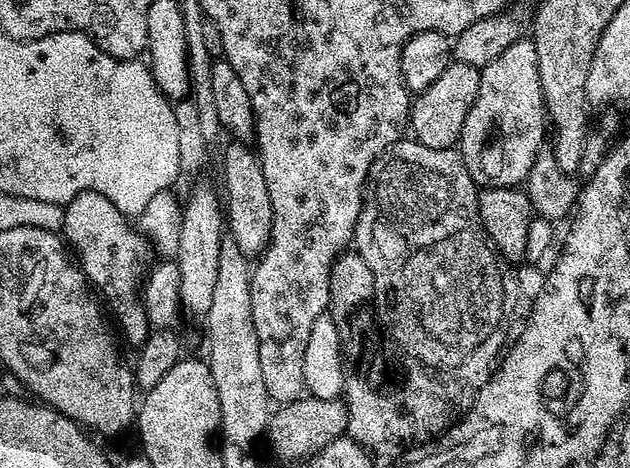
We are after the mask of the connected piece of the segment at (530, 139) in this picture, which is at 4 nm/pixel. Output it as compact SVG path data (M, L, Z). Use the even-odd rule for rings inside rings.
M521 38L507 46L498 58L494 58L482 69L480 93L474 106L470 106L470 114L466 114L466 122L462 126L458 141L458 151L470 178L481 189L516 188L527 181L530 170L545 144L546 113L542 86L539 84L538 54L535 53L531 39Z

